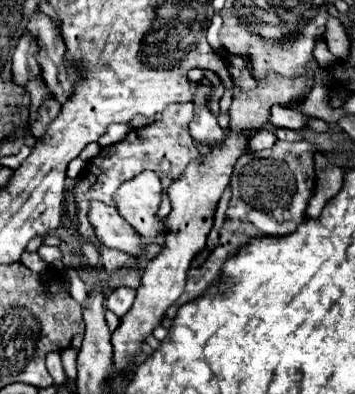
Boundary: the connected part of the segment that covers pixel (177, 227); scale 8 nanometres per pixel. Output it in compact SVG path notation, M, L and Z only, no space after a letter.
M227 131L219 143L209 145L209 153L199 163L189 163L183 175L169 185L167 195L171 201L171 213L165 219L165 227L167 227L165 243L161 253L155 259L145 263L141 285L137 287L135 303L127 311L127 315L121 317L121 325L113 333L111 343L115 349L115 355L113 355L115 369L125 371L127 367L135 365L135 357L141 351L141 343L161 323L165 309L173 305L183 293L187 269L195 259L195 255L207 243L207 235L213 227L213 217L215 217L219 199L225 187L229 185L229 177L235 161L249 151L249 139L251 135L231 135L231 131Z

